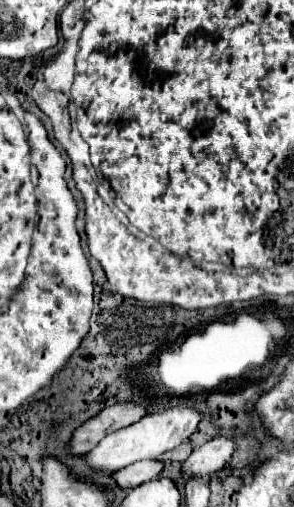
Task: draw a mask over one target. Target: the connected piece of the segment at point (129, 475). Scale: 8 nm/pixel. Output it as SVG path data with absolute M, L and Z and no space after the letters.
M151 460L149 462L137 462L133 466L119 470L117 474L113 474L111 480L113 480L113 486L117 486L121 490L131 490L139 484L145 484L145 482L157 478L161 470L163 470L161 462L151 462Z

